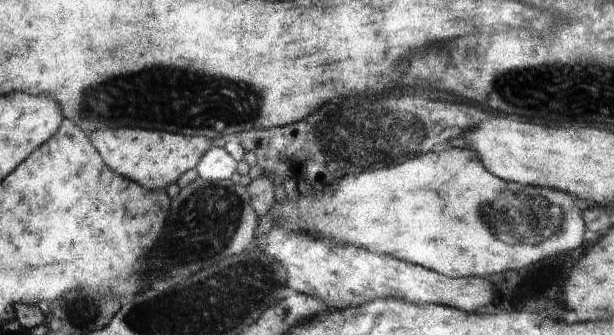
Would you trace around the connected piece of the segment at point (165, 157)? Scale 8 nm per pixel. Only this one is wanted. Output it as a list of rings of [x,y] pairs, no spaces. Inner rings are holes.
[[[109,128],[94,132],[90,137],[113,170],[127,178],[131,178],[131,180],[138,182],[149,190],[163,190],[177,184],[183,178],[185,172],[198,168],[203,157],[214,148],[213,139],[205,136],[187,136],[185,134],[145,128]]]

